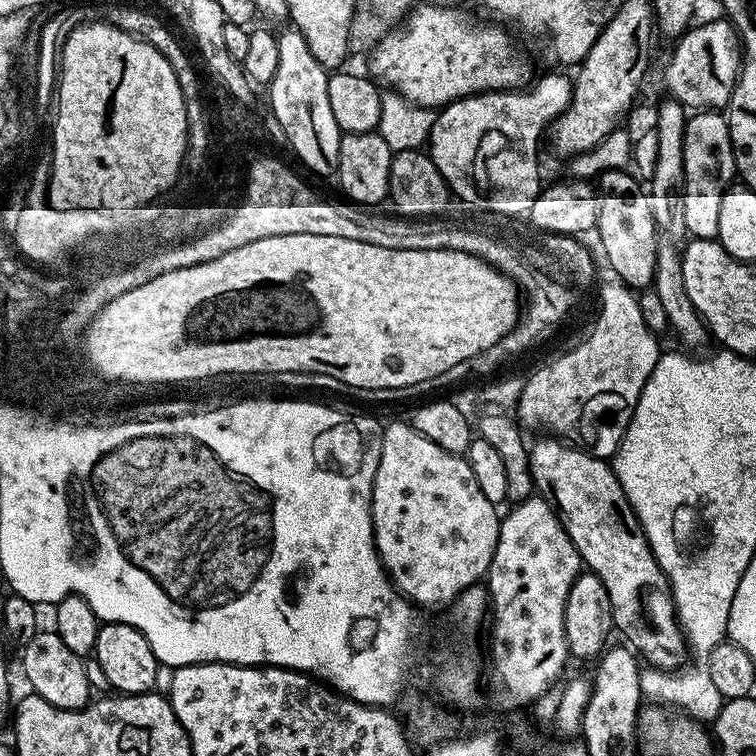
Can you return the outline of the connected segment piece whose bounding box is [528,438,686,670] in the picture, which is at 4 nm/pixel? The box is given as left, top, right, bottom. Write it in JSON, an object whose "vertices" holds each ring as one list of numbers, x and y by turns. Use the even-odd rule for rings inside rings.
{"vertices":[[559,438,544,439,548,440,533,443,528,453,535,491,541,497,550,497,560,524,578,550,583,567,606,586,615,631,621,632,629,640,625,641,645,661,648,659,651,667,679,669,685,663,686,641,676,619,672,590,611,463]]}

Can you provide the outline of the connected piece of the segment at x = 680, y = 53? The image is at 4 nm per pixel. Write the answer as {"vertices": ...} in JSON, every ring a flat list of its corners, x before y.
{"vertices":[[726,18,710,20,704,24,697,23,689,27,675,41,675,48,664,70,664,84,668,94,690,110,722,110,727,107,733,94,734,86,740,77,740,67,743,64,743,47,740,36,732,22]]}

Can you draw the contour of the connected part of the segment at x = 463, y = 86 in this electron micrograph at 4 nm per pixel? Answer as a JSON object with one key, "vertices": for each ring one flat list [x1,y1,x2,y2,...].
{"vertices":[[417,3,402,26,386,33,372,49,367,57,368,64,372,67,371,75,381,85,407,98,411,104,433,110,439,110,450,102,460,100,464,96,474,96,478,92,523,89,530,80,523,58,516,56,512,60,516,48,512,45,511,38,503,32,505,29,495,23,487,23,475,20,470,13,463,12,460,8,443,8,440,4]]}

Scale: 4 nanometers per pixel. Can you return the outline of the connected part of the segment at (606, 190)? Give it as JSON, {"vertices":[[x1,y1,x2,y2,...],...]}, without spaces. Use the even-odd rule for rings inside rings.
{"vertices":[[628,170,600,173,595,231,600,232,604,256,609,266,620,275,617,277,633,290,644,290,656,278,658,229,650,214,650,198,645,185,639,184,630,173]]}

